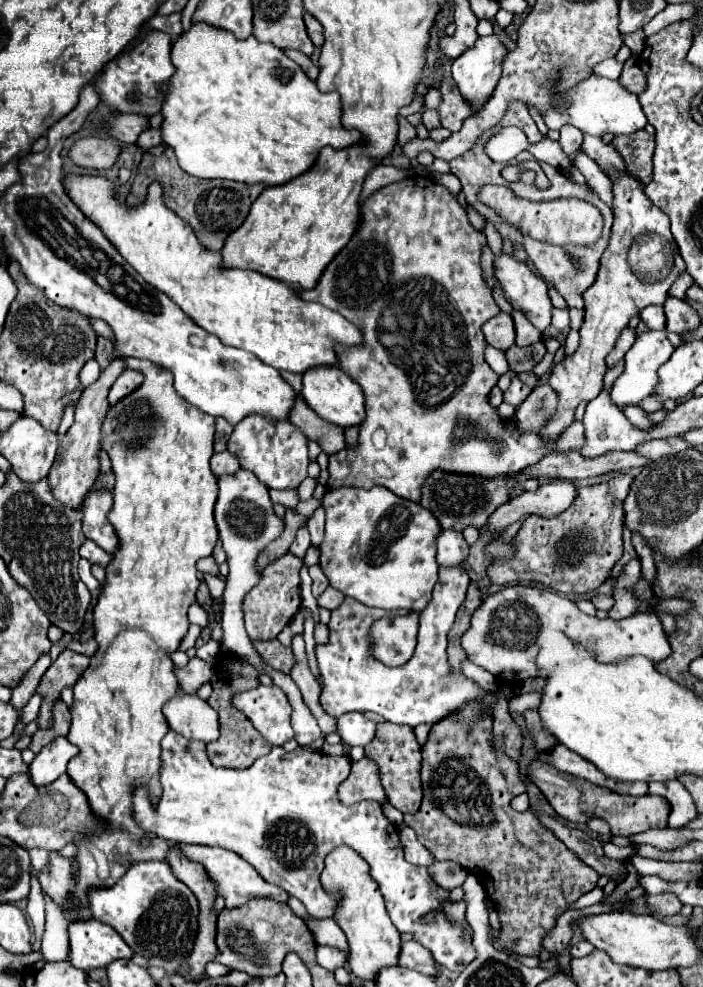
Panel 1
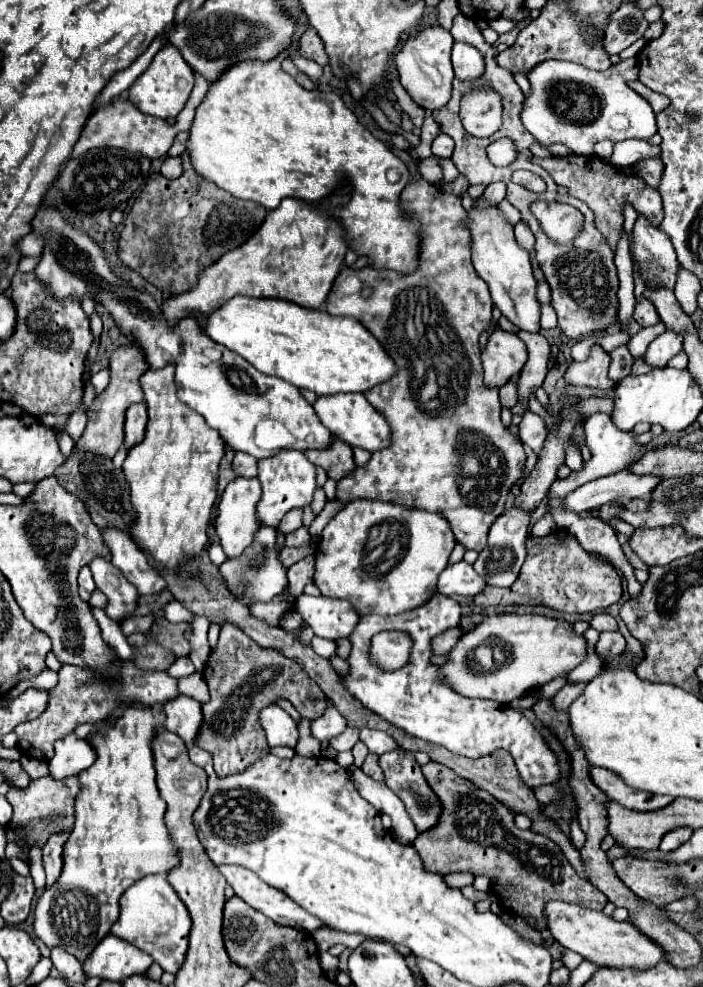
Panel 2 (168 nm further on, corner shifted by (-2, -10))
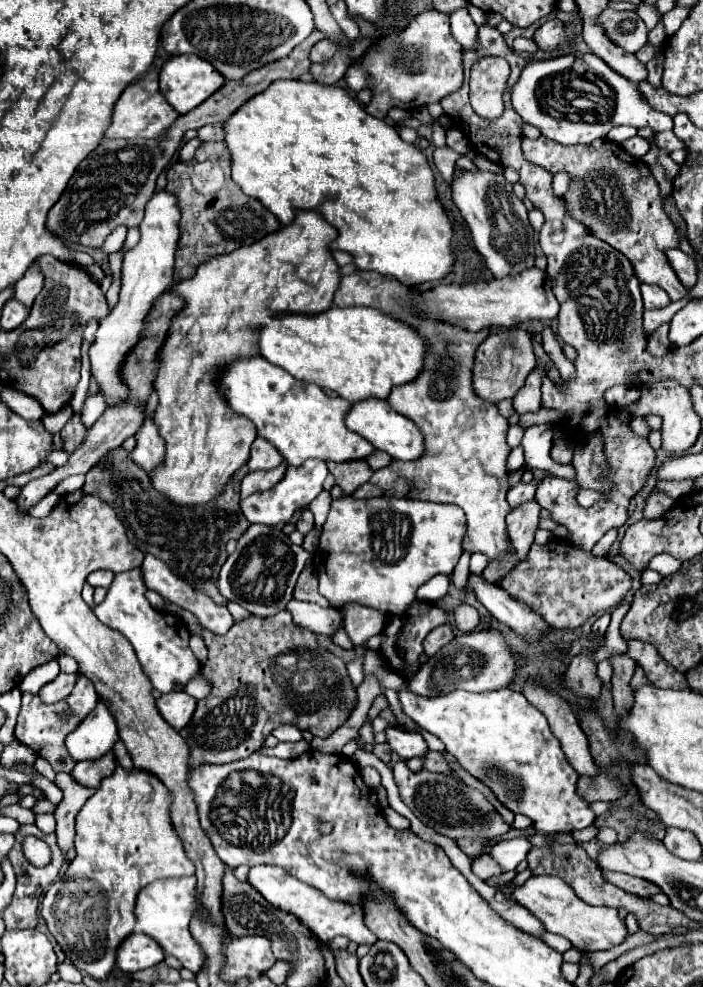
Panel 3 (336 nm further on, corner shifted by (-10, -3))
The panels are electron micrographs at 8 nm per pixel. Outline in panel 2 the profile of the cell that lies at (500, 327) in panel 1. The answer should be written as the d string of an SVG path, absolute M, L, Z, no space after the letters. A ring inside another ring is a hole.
M496 329L488 345L482 349L482 369L484 369L484 385L500 389L504 387L514 375L520 373L524 363L528 361L524 341L502 329Z

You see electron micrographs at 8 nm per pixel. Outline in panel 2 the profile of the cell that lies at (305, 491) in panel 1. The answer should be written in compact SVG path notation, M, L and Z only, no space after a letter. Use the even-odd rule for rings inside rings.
M292 509L290 513L286 513L286 517L282 519L282 525L278 525L276 531L282 535L288 535L298 527L302 527L302 509Z

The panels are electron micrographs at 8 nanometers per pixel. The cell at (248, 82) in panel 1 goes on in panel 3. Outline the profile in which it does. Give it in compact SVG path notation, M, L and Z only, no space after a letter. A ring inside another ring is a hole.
M278 80L278 82L272 82L268 86L268 90L264 90L262 94L256 94L248 102L244 102L234 114L230 114L230 118L226 122L222 122L222 128L224 128L224 144L230 152L232 180L242 188L242 192L246 196L258 198L272 214L276 214L280 224L284 224L284 226L290 224L296 210L316 210L340 234L334 240L334 250L350 252L354 256L354 264L360 270L374 270L374 272L380 272L384 276L394 276L396 280L400 280L404 284L410 284L410 286L440 280L450 272L450 268L454 264L454 258L452 258L452 252L450 252L452 222L448 220L448 214L444 212L442 204L438 202L438 194L436 194L436 188L434 188L434 174L432 174L432 168L430 168L426 156L414 144L402 142L396 128L388 126L384 120L378 120L378 118L366 114L366 110L360 106L360 102L348 94L348 90L344 90L340 86L320 86L318 82Z

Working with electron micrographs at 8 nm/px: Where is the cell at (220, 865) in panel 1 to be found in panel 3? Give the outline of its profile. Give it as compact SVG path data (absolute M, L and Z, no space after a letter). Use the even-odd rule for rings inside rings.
M254 866L248 870L248 882L272 904L278 906L278 910L286 910L288 914L294 914L306 928L310 928L322 942L328 942L336 936L346 936L348 940L356 944L374 944L376 936L366 928L364 914L360 908L352 908L348 904L328 900L322 892L314 890L312 886L296 880L294 876L286 874L278 866Z

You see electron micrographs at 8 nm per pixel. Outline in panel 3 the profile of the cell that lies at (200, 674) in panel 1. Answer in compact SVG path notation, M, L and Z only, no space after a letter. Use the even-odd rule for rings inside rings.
M82 674L78 676L78 682L72 690L72 694L66 700L56 702L52 706L44 706L44 704L40 704L40 698L36 694L24 692L22 694L22 708L20 708L16 732L14 732L16 740L30 746L38 756L46 758L52 764L54 772L70 772L76 762L70 758L70 754L64 746L64 738L66 738L68 732L72 732L94 710L96 704L98 704L96 690L94 690L92 682Z

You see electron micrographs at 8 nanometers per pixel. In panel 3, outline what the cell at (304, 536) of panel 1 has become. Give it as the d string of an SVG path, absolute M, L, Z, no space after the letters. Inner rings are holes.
M308 508L302 512L300 520L296 522L296 528L298 528L298 532L302 532L304 536L314 528L314 516L312 516L312 512L310 512Z

